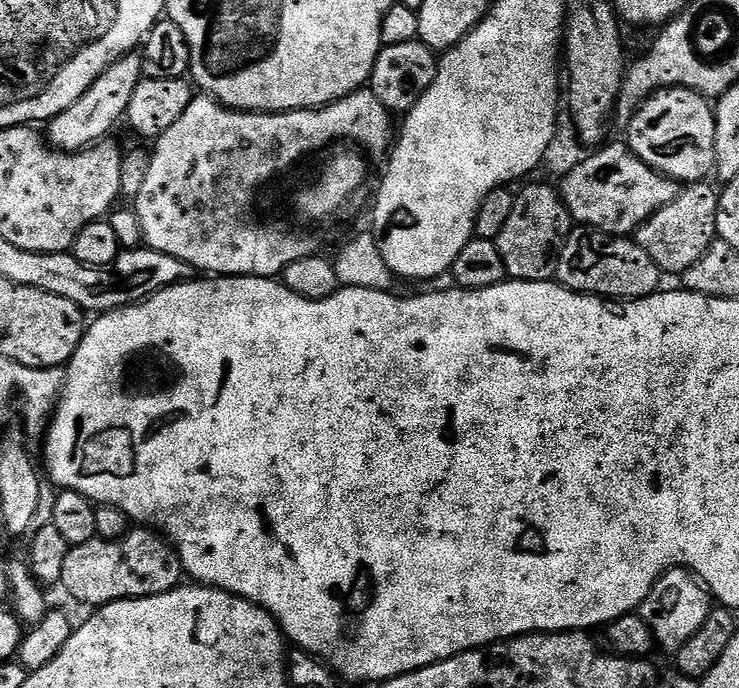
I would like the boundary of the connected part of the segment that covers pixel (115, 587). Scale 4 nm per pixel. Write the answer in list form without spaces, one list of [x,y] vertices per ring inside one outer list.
[[[136,526],[125,534],[121,540],[101,540],[99,538],[69,547],[66,563],[62,565],[62,578],[59,587],[65,588],[80,604],[103,606],[115,600],[140,600],[144,596],[157,596],[170,592],[182,580],[180,556],[175,547],[165,537],[144,526]]]

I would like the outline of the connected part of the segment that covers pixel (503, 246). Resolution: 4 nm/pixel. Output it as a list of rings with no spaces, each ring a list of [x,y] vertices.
[[[527,184],[515,193],[514,210],[510,210],[510,218],[495,240],[498,254],[502,254],[504,271],[513,280],[552,280],[562,246],[574,230],[574,221],[557,189],[555,192],[548,184]]]

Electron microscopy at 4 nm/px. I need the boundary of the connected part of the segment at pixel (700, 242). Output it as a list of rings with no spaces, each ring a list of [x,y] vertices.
[[[692,182],[681,187],[680,192],[669,202],[662,206],[652,217],[637,228],[634,239],[661,270],[661,273],[679,277],[680,273],[690,270],[706,250],[717,240],[716,219],[718,218],[718,206],[720,198],[717,189],[712,189],[708,182]]]

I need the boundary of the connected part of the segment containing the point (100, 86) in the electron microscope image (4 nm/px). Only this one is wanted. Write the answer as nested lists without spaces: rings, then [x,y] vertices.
[[[129,54],[121,60],[115,60],[101,76],[78,98],[74,106],[70,106],[62,114],[53,116],[47,121],[46,139],[51,147],[61,152],[82,152],[94,144],[99,144],[116,123],[123,121],[128,115],[130,98],[134,94],[134,86],[142,78],[140,56]]]

